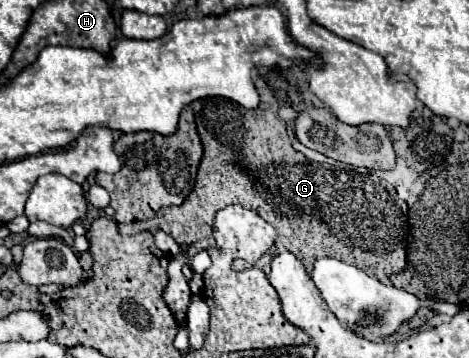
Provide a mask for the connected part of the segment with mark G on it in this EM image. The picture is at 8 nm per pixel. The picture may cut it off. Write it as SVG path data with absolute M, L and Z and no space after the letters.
M261 80L261 106L257 110L247 110L243 106L223 106L223 98L203 98L191 104L197 130L203 142L203 160L199 164L199 174L195 180L195 188L189 198L177 208L163 208L157 212L153 220L147 222L133 222L129 226L119 224L119 230L131 234L139 230L151 230L157 226L159 230L167 232L179 244L185 244L189 256L215 246L213 242L213 216L217 210L225 208L227 204L241 204L249 210L255 210L261 218L265 218L275 230L277 240L275 246L289 250L295 254L305 270L311 274L315 258L331 256L339 258L341 262L359 266L367 274L375 274L379 280L403 272L407 268L407 234L409 218L407 218L407 204L397 196L393 176L387 176L381 170L367 170L367 168L349 168L347 170L333 170L327 164L311 162L303 154L295 152L287 134L285 120L277 114L279 106L269 90L269 86Z

